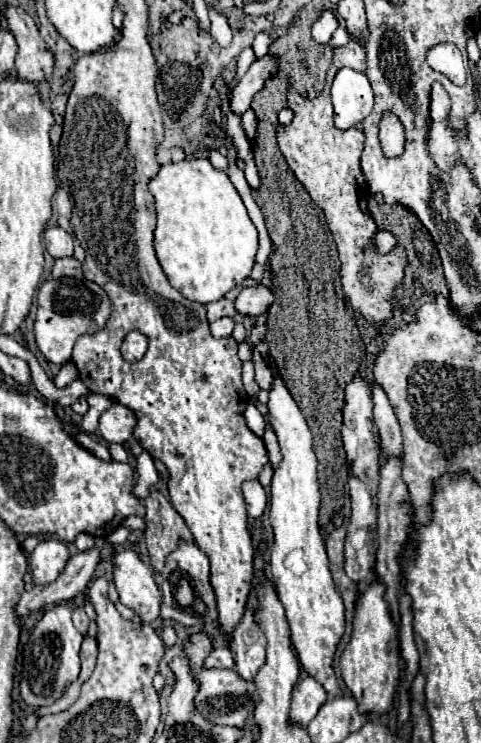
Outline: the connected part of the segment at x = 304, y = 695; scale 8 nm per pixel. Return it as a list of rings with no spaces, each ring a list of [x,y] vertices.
[[[306,676],[300,680],[300,684],[294,688],[292,708],[290,708],[290,722],[298,726],[308,726],[308,722],[316,716],[320,706],[326,702],[326,690],[324,686],[312,678]]]

